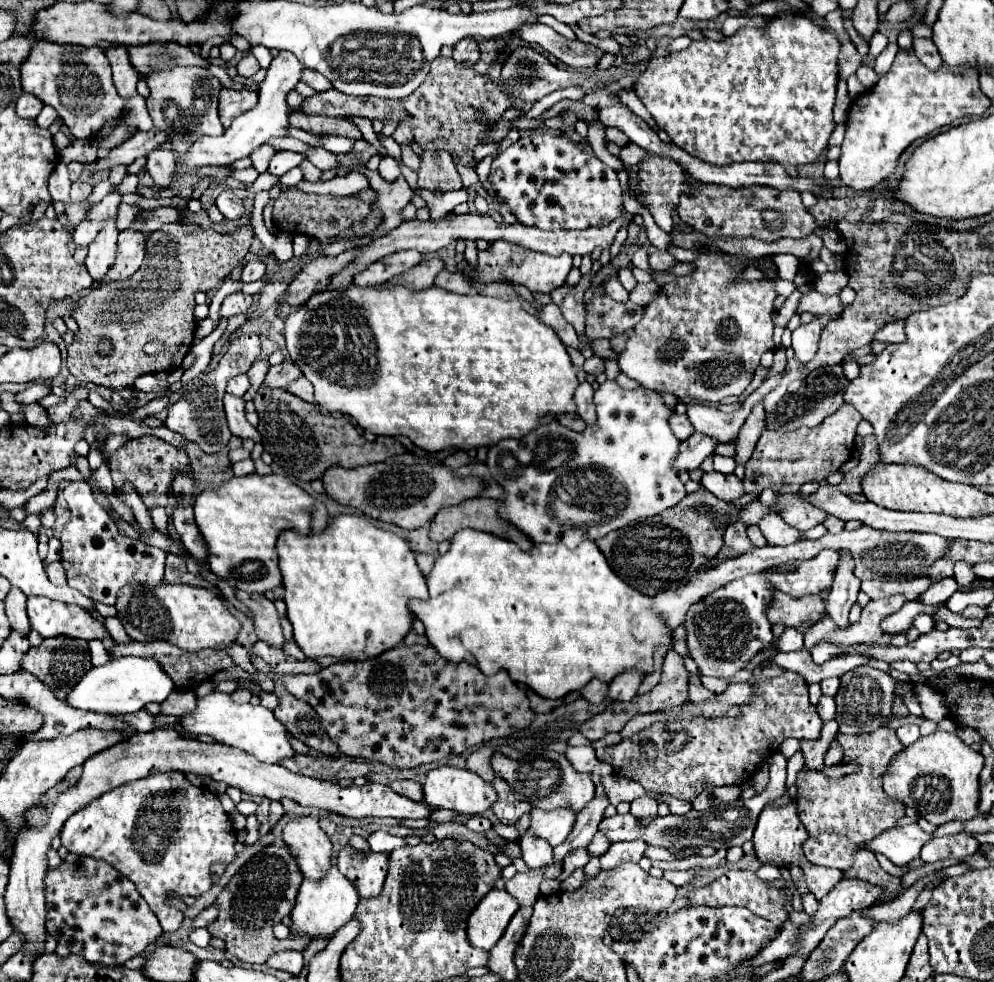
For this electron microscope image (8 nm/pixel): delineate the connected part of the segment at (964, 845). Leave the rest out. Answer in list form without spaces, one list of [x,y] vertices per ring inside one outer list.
[[[942,836],[928,842],[922,850],[924,862],[940,862],[946,858],[964,860],[970,854],[978,852],[978,842],[974,836]]]

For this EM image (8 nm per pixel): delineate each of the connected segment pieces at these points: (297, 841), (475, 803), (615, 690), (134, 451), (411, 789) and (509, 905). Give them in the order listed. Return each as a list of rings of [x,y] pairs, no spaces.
[[[292,818],[284,826],[282,840],[288,844],[304,878],[316,882],[324,878],[332,866],[332,844],[314,818]]]
[[[438,766],[436,770],[430,770],[426,774],[426,782],[424,782],[424,800],[430,806],[436,808],[446,808],[446,810],[454,810],[456,814],[482,814],[486,812],[494,802],[496,802],[496,790],[492,788],[490,782],[482,780],[478,774],[470,772],[470,770],[460,770],[454,766]]]
[[[624,672],[624,674],[616,676],[608,684],[606,700],[612,700],[612,702],[630,702],[636,696],[636,690],[638,690],[642,678],[644,676],[640,676],[638,672]]]
[[[142,436],[142,438],[134,438],[128,440],[122,448],[118,448],[110,460],[108,466],[112,470],[112,480],[114,480],[114,490],[122,490],[126,484],[132,484],[134,490],[144,496],[144,494],[168,494],[172,488],[172,478],[176,476],[176,470],[184,470],[184,466],[188,466],[188,456],[184,454],[182,448],[170,446],[164,440],[156,438],[156,436]]]
[[[396,780],[390,784],[390,788],[406,798],[422,798],[422,786],[416,780]]]
[[[490,890],[468,918],[468,940],[480,950],[490,950],[504,934],[518,902],[506,890]]]

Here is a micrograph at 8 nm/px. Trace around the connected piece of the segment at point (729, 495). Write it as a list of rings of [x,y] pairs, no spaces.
[[[708,472],[702,476],[702,486],[710,490],[716,498],[720,500],[736,500],[744,496],[744,486],[742,480],[736,478],[734,474],[720,474],[720,472]]]

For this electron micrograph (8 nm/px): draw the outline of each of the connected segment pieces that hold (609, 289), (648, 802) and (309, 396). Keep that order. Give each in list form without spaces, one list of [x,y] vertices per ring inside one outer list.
[[[610,280],[604,284],[604,290],[610,298],[614,298],[616,302],[628,302],[628,292],[624,290],[624,286],[618,280]]]
[[[642,796],[642,798],[636,798],[632,802],[632,810],[630,814],[634,818],[646,818],[646,816],[656,816],[656,808],[658,808],[658,802],[654,798],[648,798],[648,796]]]
[[[300,376],[300,378],[294,380],[294,382],[290,382],[290,384],[286,386],[286,390],[288,390],[290,394],[294,394],[294,396],[306,400],[306,402],[314,402],[314,388],[312,388],[312,382],[308,382],[304,376]]]

